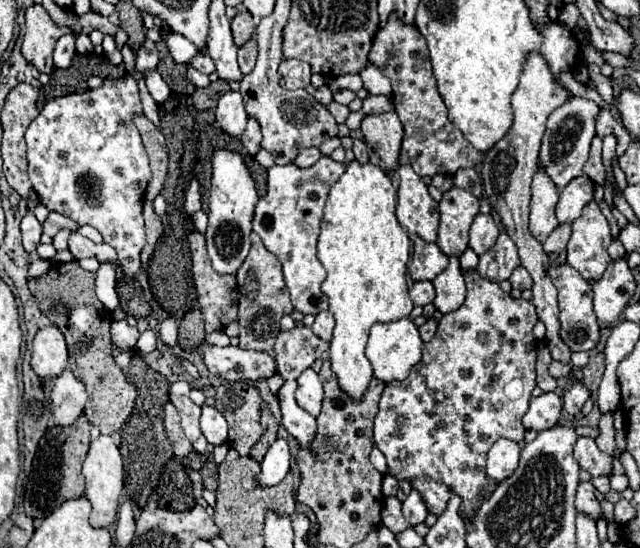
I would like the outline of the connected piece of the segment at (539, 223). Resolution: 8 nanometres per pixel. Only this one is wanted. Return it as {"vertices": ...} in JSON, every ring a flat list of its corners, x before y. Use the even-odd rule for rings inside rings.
{"vertices":[[536,170,532,180,532,202,530,202,530,232,538,242,544,242,550,232,560,224,556,218,556,202,560,192,552,186,552,178,544,170]]}

